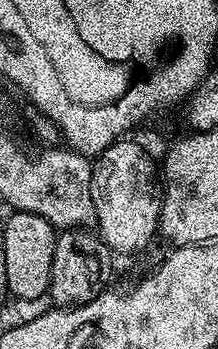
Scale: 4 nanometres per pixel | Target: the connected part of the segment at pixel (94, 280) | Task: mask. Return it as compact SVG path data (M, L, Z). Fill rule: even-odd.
M85 227L58 232L55 255L51 259L48 300L53 300L50 302L57 307L72 307L95 299L112 282L109 281L113 277L112 259L108 246L96 232Z

